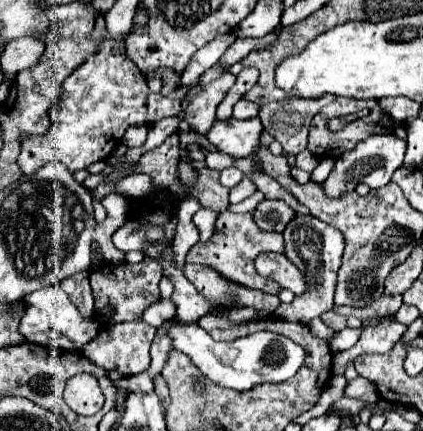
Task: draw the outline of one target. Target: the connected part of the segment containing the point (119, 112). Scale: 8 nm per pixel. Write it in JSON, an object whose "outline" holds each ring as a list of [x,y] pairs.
{"outline":[[[107,34],[99,52],[83,62],[63,82],[63,94],[59,102],[49,108],[49,130],[39,136],[27,134],[29,140],[21,138],[21,154],[17,162],[25,174],[33,174],[51,160],[63,162],[69,172],[83,170],[99,160],[109,158],[129,126],[155,124],[167,116],[179,114],[185,92],[187,88],[175,88],[169,96],[153,94],[147,88],[145,76],[125,54],[125,44],[113,42]]]}

